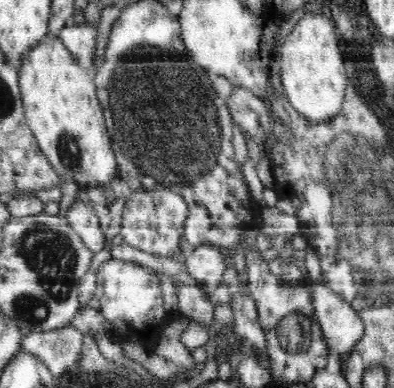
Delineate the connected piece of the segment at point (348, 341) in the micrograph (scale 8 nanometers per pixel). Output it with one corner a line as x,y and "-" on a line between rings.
321,275
312,290
312,301
317,324
327,341
330,365
340,372
340,362
353,354
353,346
363,336
363,324
353,307
325,290

